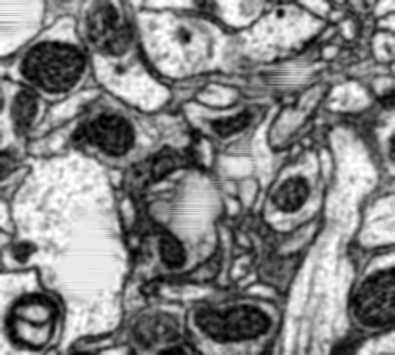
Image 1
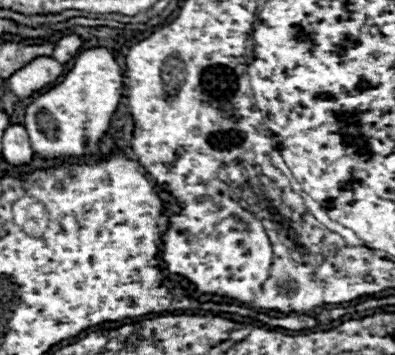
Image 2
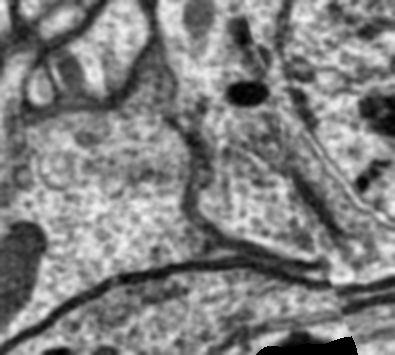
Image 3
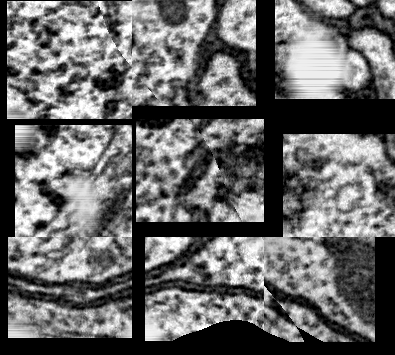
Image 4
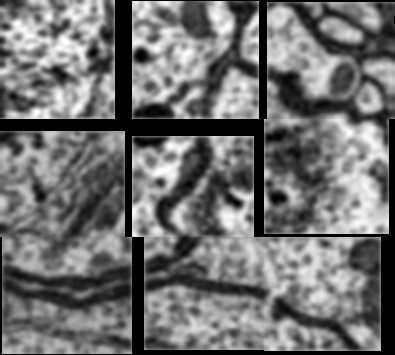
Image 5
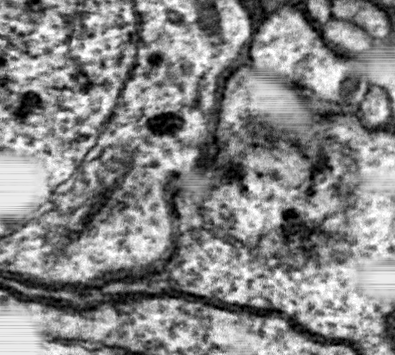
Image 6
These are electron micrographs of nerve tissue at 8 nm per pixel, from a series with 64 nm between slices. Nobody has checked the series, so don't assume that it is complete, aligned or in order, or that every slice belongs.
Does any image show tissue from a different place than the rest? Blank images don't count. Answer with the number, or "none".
1

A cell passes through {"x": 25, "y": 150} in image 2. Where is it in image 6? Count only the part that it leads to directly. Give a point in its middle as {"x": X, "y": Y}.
{"x": 376, "y": 108}

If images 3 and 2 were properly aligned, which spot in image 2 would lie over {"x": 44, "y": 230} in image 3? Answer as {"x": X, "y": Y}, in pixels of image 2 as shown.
{"x": 20, "y": 279}

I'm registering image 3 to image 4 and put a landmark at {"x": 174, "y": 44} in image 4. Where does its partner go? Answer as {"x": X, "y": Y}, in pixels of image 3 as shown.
{"x": 198, "y": 43}

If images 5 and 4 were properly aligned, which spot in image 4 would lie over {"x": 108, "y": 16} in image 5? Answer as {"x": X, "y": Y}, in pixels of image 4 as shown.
{"x": 109, "y": 8}

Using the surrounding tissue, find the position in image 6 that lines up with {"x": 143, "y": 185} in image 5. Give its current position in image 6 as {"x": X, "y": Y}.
{"x": 158, "y": 175}

